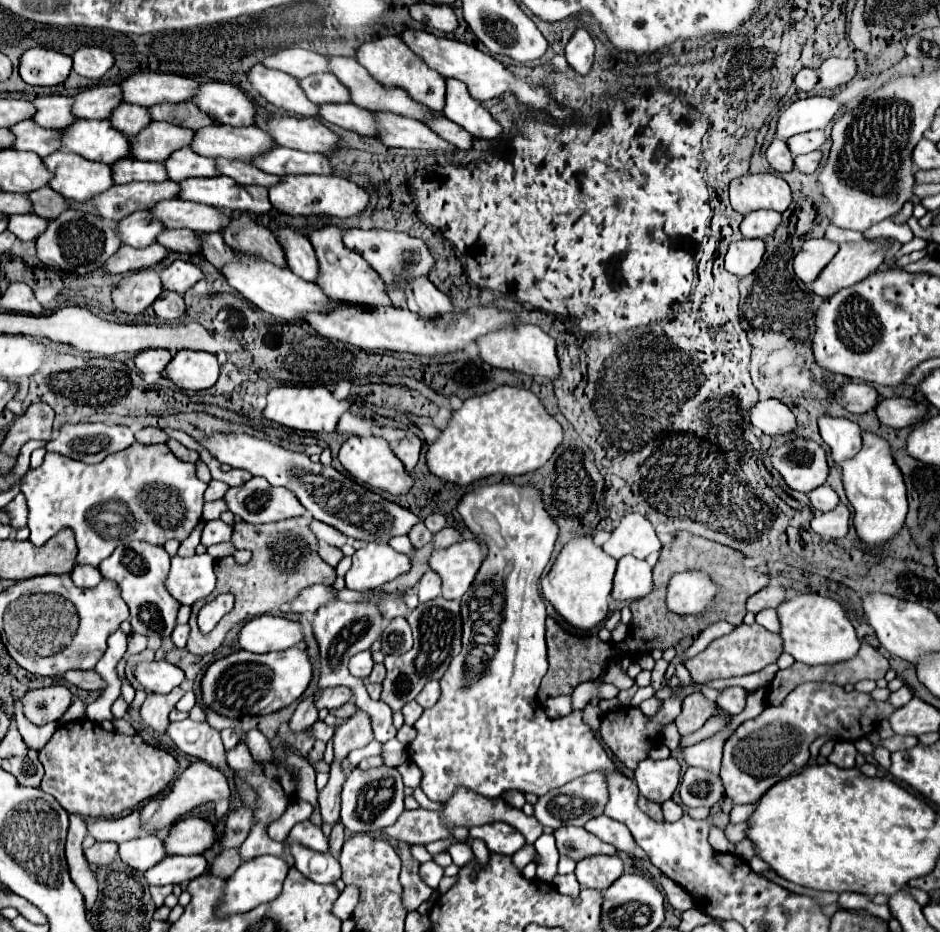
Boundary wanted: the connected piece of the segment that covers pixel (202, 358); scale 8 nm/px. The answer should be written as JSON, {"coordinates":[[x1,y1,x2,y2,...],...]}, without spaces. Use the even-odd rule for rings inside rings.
{"coordinates":[[177,351,167,365,167,377,189,391,203,391,219,379,217,357,203,351]]}

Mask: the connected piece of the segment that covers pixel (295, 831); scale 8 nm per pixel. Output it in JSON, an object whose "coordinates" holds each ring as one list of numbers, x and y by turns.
{"coordinates":[[301,821,291,829,285,845,289,847,291,843,299,843,299,845,313,849,313,851,327,851,327,847,329,847,323,831,317,825,313,825,311,821]]}

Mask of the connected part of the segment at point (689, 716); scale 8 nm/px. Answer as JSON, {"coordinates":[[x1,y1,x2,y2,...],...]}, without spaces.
{"coordinates":[[695,691,695,693,691,693,691,695,685,697,683,711,675,719,675,725,677,725,677,729,679,729,681,735,693,733,693,731,701,729,705,725,705,721,709,717,713,717,713,713,715,713,715,703,711,703,699,691]]}

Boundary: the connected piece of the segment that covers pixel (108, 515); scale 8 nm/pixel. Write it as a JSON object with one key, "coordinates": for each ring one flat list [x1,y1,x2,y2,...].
{"coordinates":[[133,443,131,447,109,455,97,465,85,465,59,453,47,453,43,465,37,469,29,469,25,475,25,483,21,485,21,491,25,493,29,505,29,541,39,547,45,545,61,527,71,527,79,547,77,563,87,563,93,567,99,567,99,563,107,559,121,541,141,539,155,545,165,545,165,541,169,539,183,541,201,519,205,489,207,483,197,479,193,463,179,461,167,445,143,443]]}

